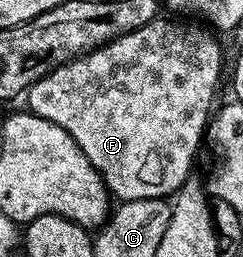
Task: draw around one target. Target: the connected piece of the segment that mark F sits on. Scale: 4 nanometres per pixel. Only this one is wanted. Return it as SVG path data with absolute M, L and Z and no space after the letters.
M157 17L149 25L137 29L128 35L122 35L112 39L109 43L88 51L86 55L81 55L69 63L63 63L60 67L54 67L45 77L41 77L33 86L27 88L25 100L29 106L30 114L40 115L45 121L53 121L53 125L61 125L69 137L81 149L87 160L91 162L93 169L97 171L108 192L112 196L116 195L116 200L126 201L128 199L162 199L171 197L188 178L192 176L191 165L195 161L195 150L199 147L199 142L204 142L205 132L209 127L209 116L212 114L213 106L211 102L215 99L215 86L219 83L219 74L223 71L223 51L219 48L219 43L214 39L206 26L196 25L191 21L179 21L174 23L171 19Z

